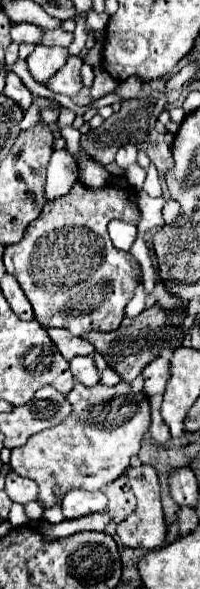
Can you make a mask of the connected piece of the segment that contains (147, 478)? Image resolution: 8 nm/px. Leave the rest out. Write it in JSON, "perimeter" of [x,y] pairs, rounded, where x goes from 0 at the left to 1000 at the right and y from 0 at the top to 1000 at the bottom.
{"perimeter":[[[760,791],[650,795],[640,815],[650,815],[660,835],[680,839],[690,856],[680,856],[680,866],[580,893],[580,907],[600,910],[610,924],[640,927],[640,930],[720,930],[720,934],[800,930],[820,924],[820,913],[830,913],[830,886],[820,886],[820,873],[810,873],[800,825],[790,825],[780,798]]]}

